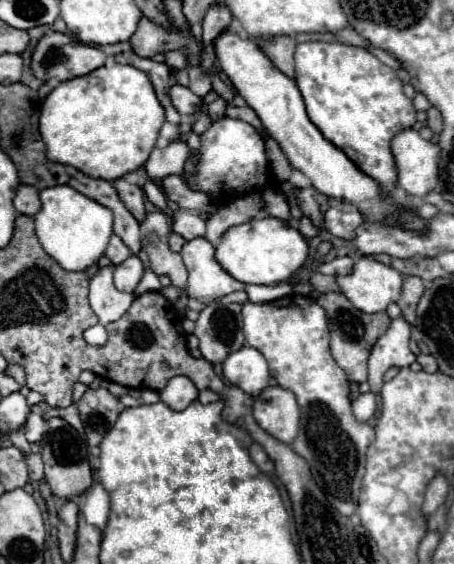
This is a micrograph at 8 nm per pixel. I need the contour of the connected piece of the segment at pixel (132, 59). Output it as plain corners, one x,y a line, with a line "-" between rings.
122,52
122,58
124,58
130,66
146,72
146,76
150,78
150,82
154,84
154,90
156,90
156,96
158,96
160,104
164,106
166,120
168,120
170,124
180,124
180,114
174,110
174,106
172,106
172,102
170,102
170,98
168,98
168,88
170,88
170,84
168,84
168,80
170,80
170,70
168,70
168,66
162,64
162,62
150,60
150,58
138,58
134,52

